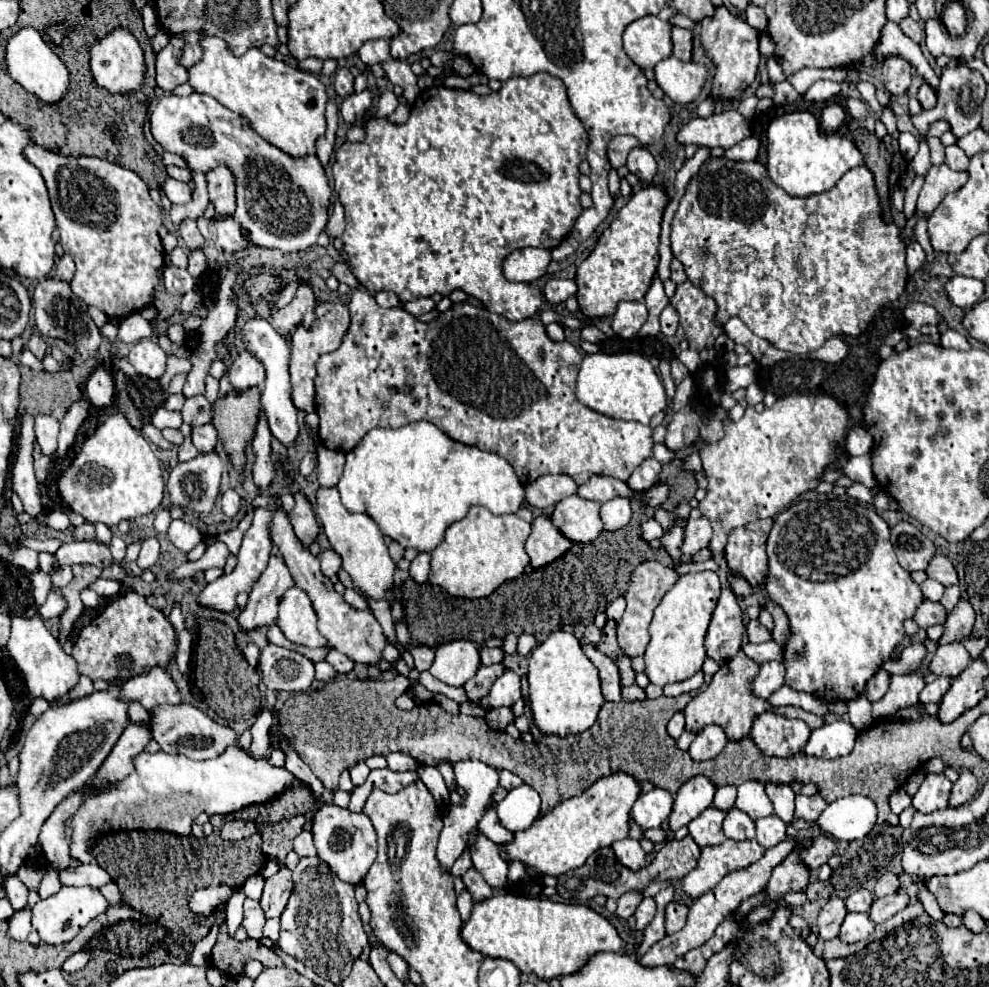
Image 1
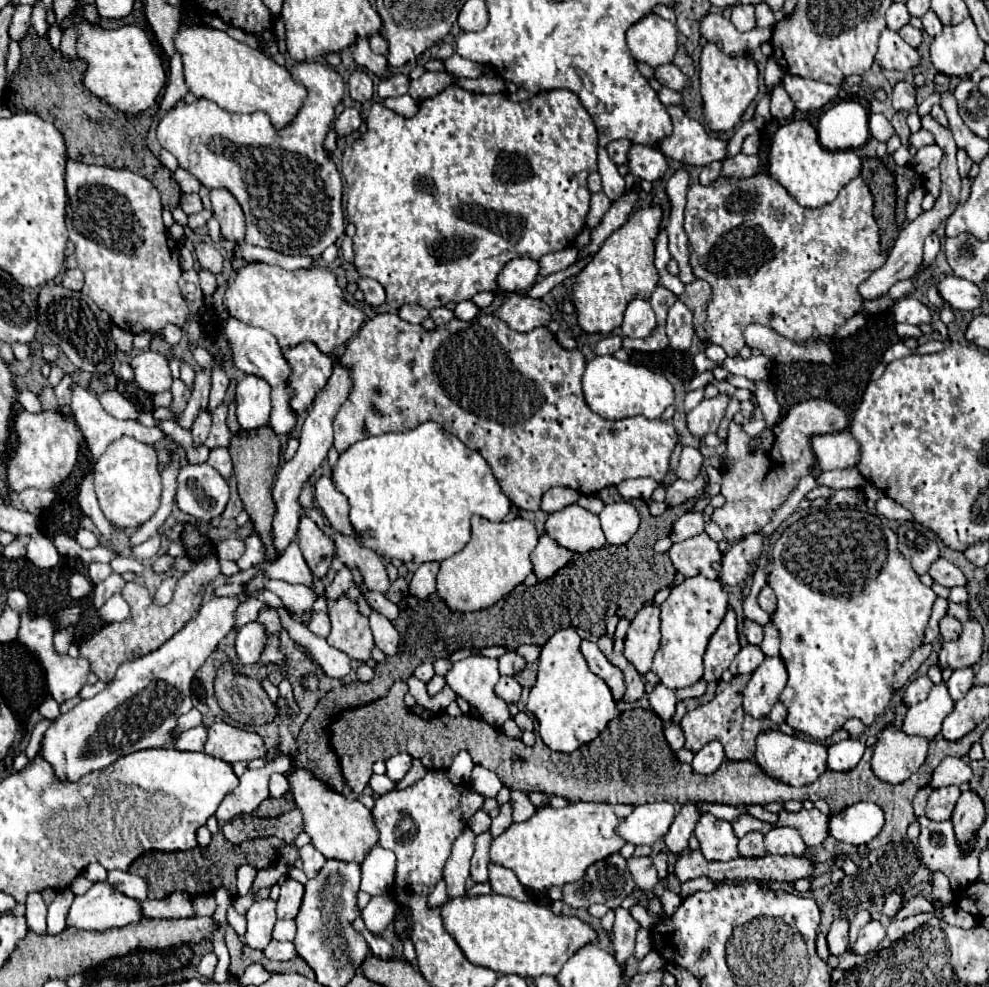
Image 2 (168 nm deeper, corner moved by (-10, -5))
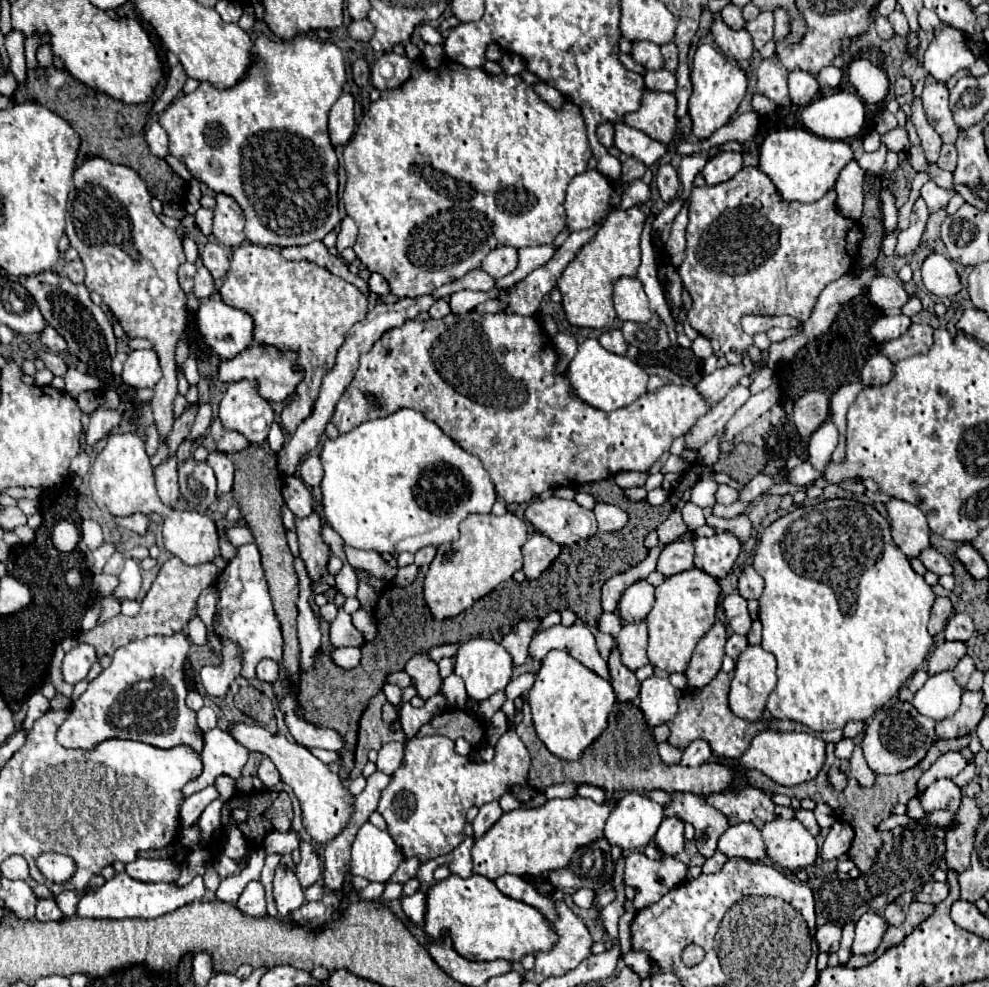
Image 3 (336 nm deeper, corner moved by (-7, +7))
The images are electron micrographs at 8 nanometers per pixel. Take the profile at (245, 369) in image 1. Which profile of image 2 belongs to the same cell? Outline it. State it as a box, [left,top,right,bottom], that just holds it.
[235,376,271,434]

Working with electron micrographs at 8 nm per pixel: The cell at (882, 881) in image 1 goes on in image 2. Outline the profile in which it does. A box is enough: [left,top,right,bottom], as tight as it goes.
[883,892,901,918]

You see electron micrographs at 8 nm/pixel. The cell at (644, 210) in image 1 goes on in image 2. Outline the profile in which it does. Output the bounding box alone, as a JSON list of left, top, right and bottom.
[573,206,663,334]

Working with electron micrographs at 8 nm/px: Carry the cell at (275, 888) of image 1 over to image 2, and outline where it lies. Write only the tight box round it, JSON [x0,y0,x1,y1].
[277,880,305,918]

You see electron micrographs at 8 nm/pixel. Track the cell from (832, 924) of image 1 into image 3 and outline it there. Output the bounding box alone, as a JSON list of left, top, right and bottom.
[816,924,842,952]

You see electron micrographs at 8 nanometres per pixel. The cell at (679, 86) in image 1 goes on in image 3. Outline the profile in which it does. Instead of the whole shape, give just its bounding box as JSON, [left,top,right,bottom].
[632,42,664,70]

